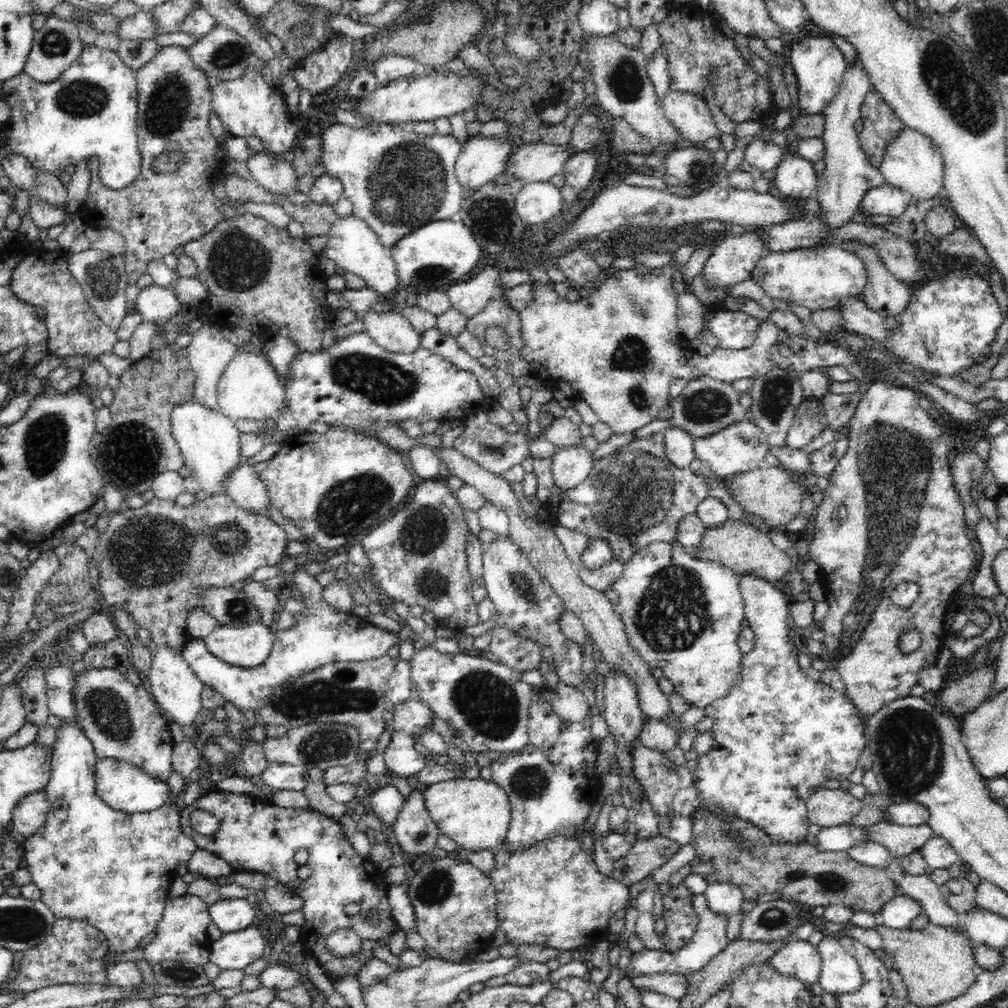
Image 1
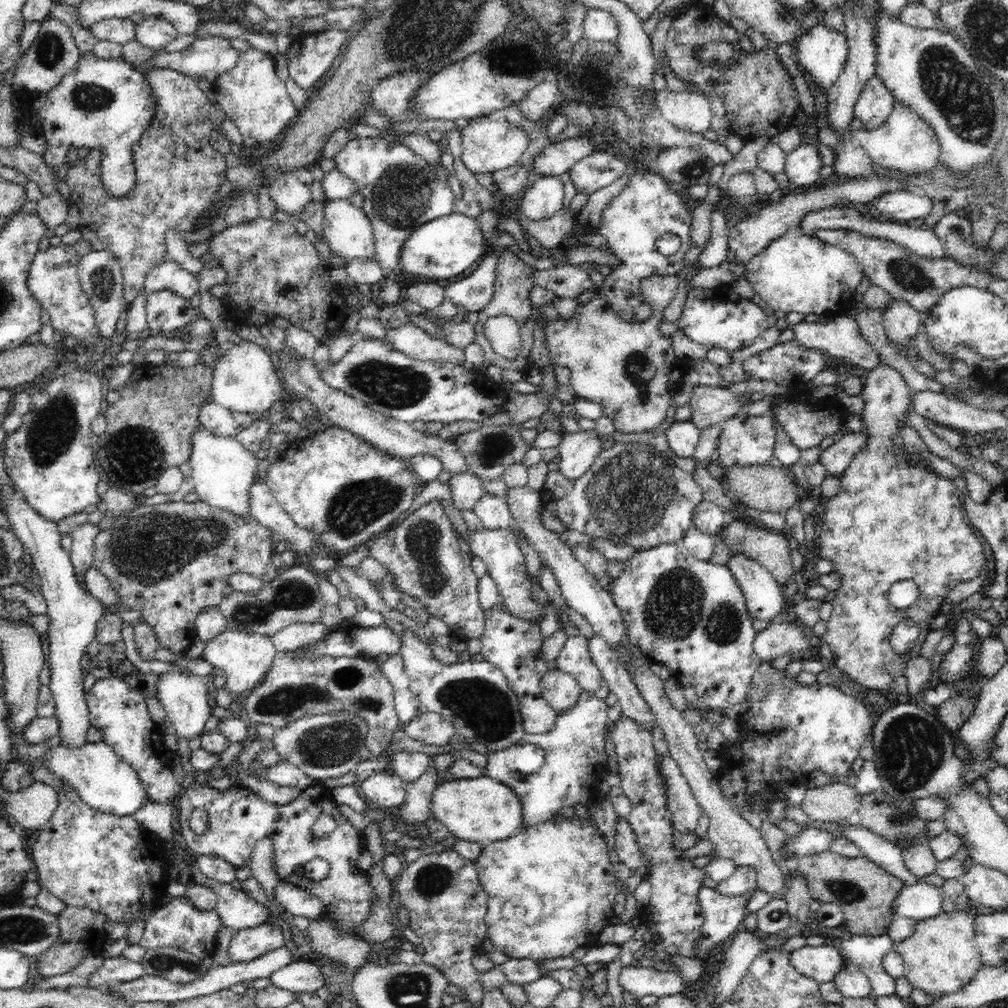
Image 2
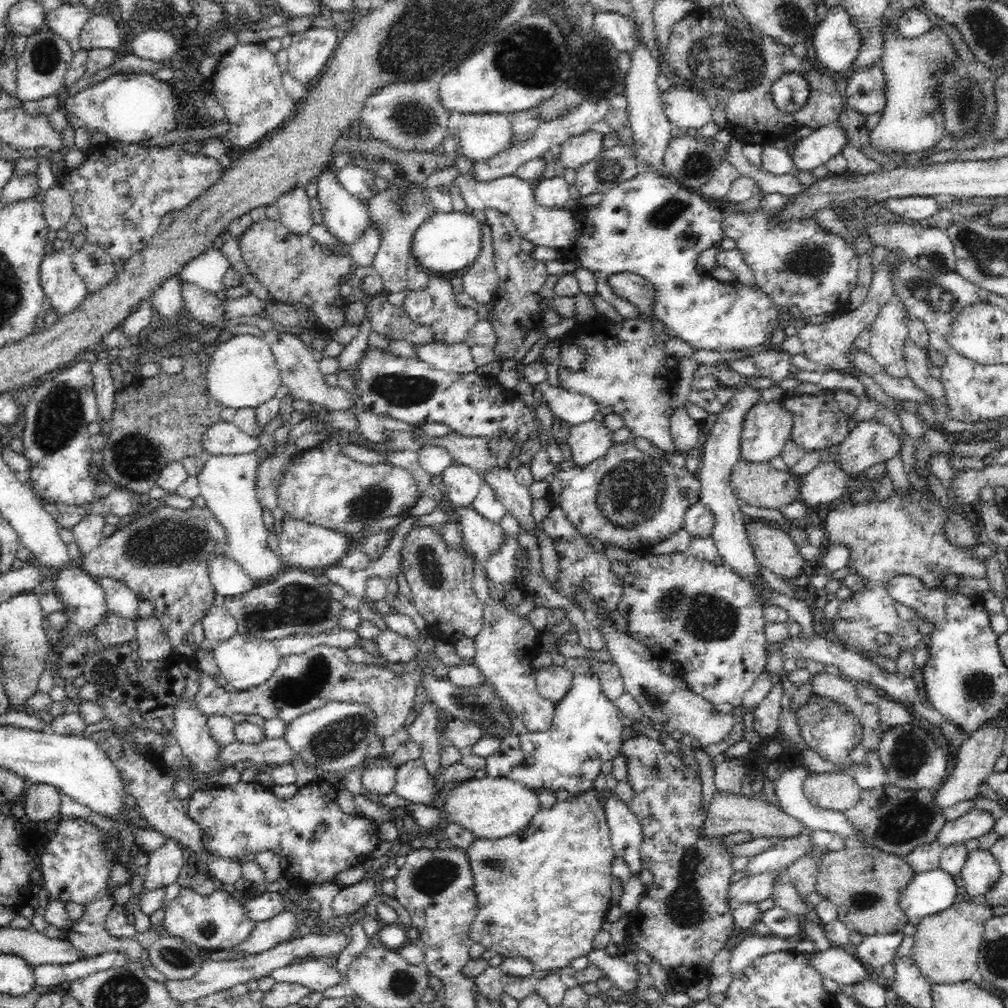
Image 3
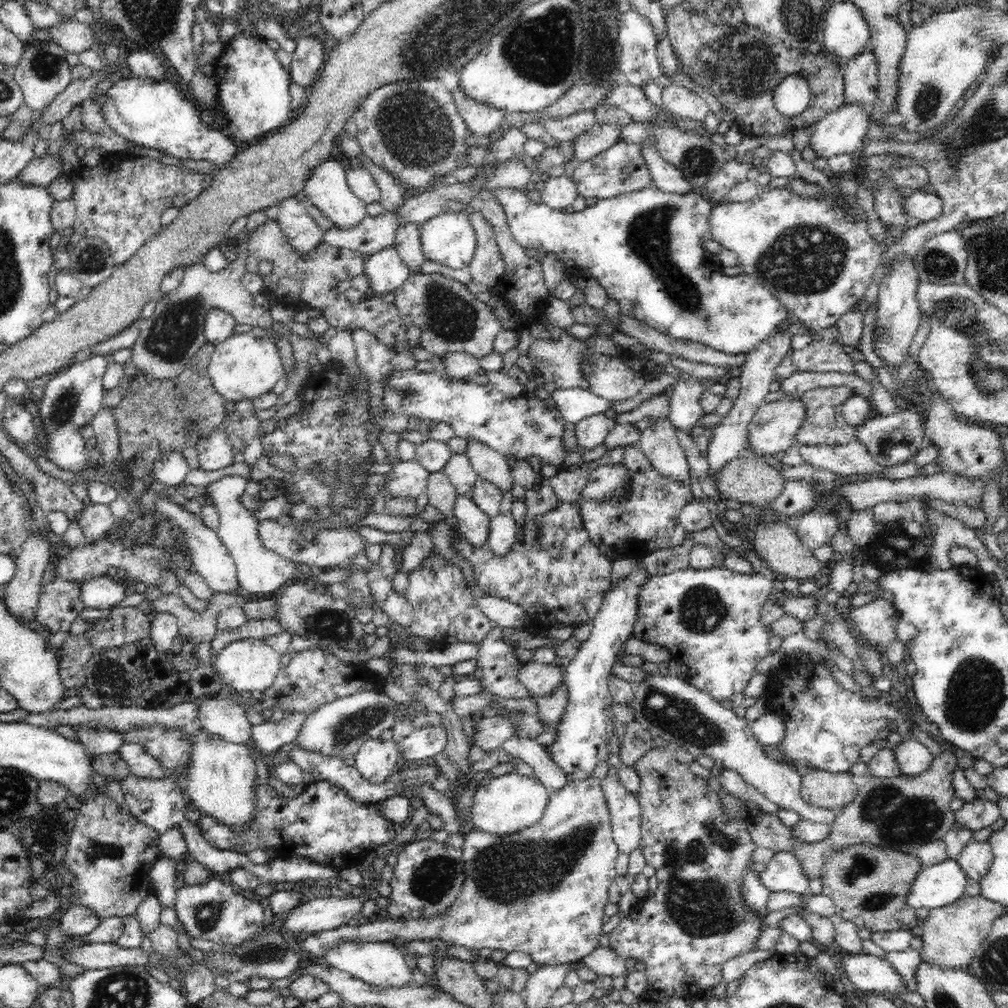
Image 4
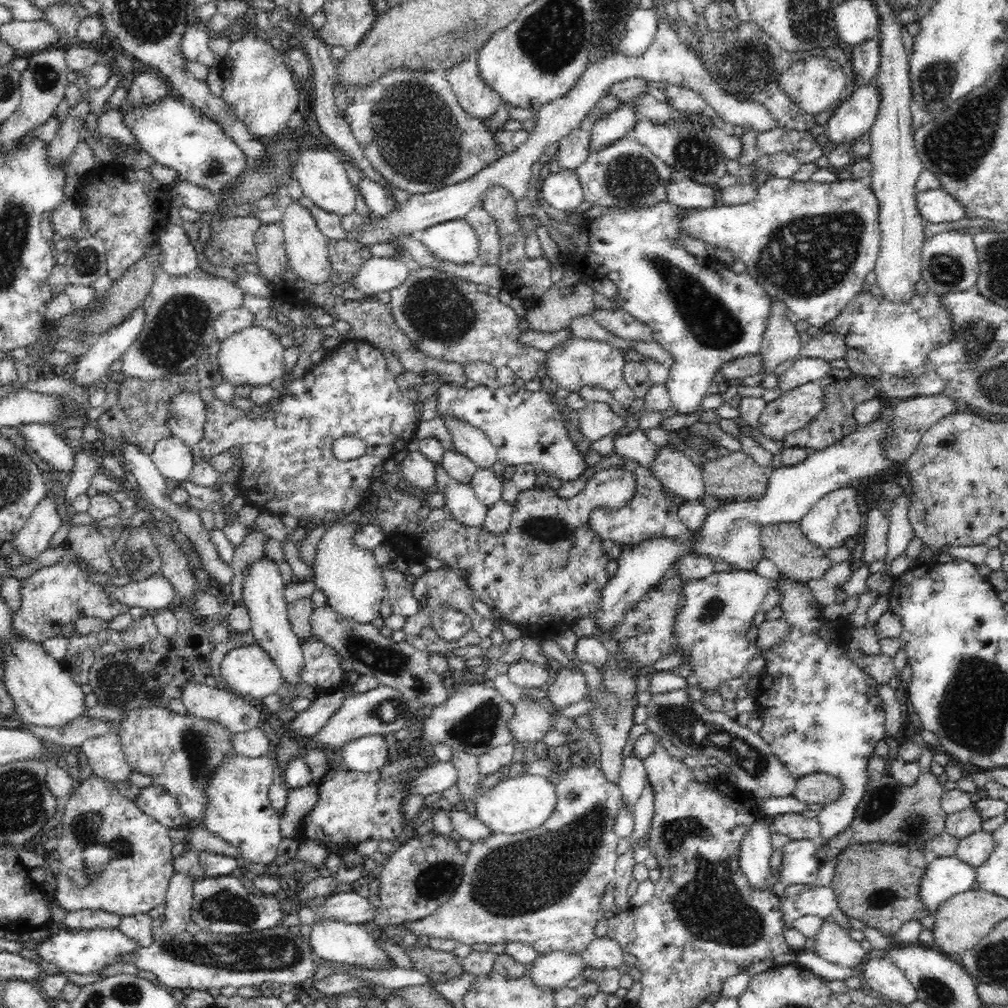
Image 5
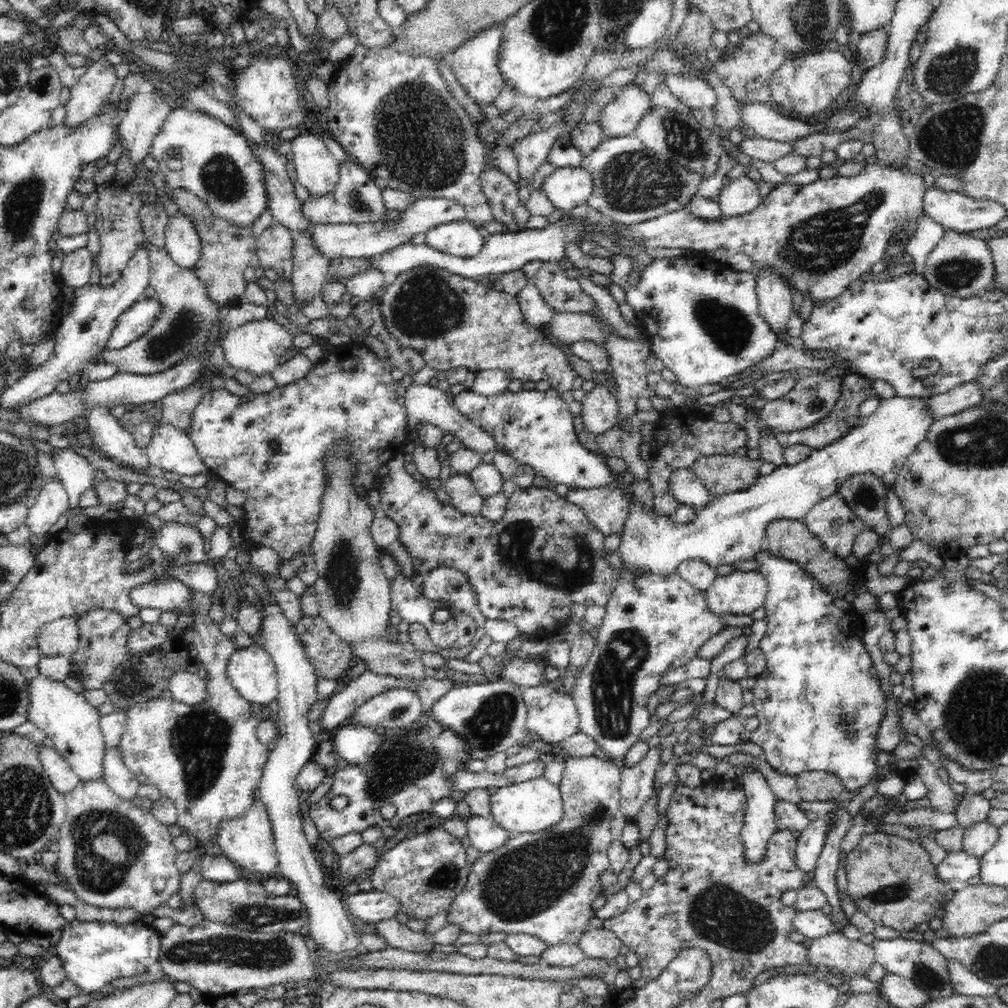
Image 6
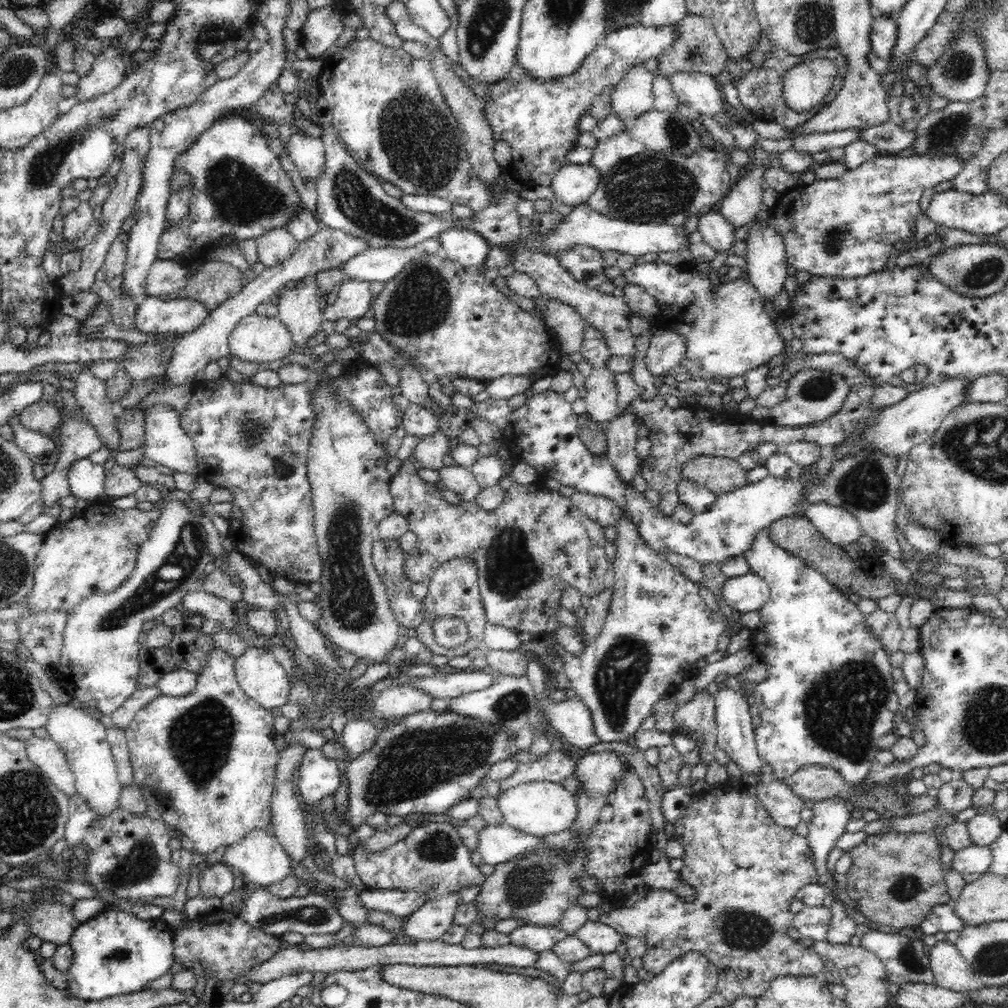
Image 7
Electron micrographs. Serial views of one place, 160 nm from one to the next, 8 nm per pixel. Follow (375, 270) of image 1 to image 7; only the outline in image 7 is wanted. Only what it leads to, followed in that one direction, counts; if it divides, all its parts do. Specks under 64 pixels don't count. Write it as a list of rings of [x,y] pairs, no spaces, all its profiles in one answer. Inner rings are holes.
[[[300,132],[290,135],[285,146],[298,169],[300,178],[317,182],[323,172],[323,162],[326,162],[324,141],[320,137]]]

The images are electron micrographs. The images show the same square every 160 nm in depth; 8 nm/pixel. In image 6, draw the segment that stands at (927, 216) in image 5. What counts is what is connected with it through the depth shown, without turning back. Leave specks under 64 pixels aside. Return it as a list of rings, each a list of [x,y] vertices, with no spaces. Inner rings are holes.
[[[932,188],[924,193],[923,212],[946,230],[958,233],[990,228],[1006,217],[1004,206],[997,202]]]

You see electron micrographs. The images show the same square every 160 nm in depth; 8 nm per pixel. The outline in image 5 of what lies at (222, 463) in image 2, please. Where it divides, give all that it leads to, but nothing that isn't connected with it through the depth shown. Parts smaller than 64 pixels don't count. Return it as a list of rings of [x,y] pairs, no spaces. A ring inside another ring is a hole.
[[[268,557],[260,558],[244,571],[242,582],[242,604],[251,616],[251,632],[258,646],[274,660],[282,673],[282,682],[297,684],[301,682],[301,668],[304,660],[302,644],[294,634],[287,617],[287,603],[284,599],[286,582],[280,575],[278,562]]]

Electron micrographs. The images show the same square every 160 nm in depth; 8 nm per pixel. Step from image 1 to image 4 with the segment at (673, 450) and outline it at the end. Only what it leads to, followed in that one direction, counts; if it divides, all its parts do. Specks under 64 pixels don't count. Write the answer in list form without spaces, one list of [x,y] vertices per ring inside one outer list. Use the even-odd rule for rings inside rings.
[[[683,374],[678,376],[671,397],[670,412],[668,421],[682,431],[694,433],[698,428],[698,422],[706,413],[701,406],[704,386],[695,377]]]

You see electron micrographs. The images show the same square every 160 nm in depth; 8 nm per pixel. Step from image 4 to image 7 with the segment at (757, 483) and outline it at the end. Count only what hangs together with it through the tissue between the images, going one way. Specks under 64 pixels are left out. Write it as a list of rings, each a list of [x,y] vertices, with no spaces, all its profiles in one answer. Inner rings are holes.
[[[702,456],[682,466],[682,479],[705,486],[719,495],[746,486],[747,471],[736,459]]]

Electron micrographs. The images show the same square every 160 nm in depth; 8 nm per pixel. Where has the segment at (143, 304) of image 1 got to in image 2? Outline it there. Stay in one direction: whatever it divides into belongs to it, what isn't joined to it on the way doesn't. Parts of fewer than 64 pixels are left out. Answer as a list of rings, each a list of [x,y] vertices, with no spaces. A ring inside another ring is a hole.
[[[164,289],[147,294],[145,311],[147,328],[152,333],[180,330],[184,324],[203,317],[196,315],[189,300]]]

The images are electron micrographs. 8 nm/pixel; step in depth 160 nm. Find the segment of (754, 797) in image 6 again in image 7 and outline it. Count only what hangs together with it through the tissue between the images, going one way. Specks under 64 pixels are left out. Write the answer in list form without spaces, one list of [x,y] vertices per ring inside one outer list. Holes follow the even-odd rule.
[[[726,686],[718,688],[715,692],[714,698],[716,703],[716,723],[717,726],[717,746],[722,748],[727,752],[732,762],[737,764],[737,767],[743,774],[761,774],[761,769],[764,761],[760,758],[757,753],[757,748],[755,744],[755,717],[750,714],[749,704],[746,701],[748,692],[738,692],[738,690],[730,689]]]

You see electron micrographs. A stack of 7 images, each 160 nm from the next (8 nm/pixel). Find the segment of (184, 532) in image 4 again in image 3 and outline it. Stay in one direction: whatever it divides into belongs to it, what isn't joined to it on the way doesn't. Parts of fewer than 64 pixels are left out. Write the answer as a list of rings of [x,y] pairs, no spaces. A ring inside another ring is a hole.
[[[229,555],[212,558],[212,562],[208,564],[208,575],[216,593],[224,597],[248,592],[256,586],[254,581],[246,576],[244,569]]]

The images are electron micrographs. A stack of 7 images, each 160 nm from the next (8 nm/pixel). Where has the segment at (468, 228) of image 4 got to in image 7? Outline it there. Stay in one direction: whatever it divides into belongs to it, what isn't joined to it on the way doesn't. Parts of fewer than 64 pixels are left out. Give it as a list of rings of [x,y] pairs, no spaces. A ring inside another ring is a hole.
[[[458,227],[448,229],[437,239],[443,256],[458,262],[462,268],[480,270],[485,265],[491,246],[478,233]]]

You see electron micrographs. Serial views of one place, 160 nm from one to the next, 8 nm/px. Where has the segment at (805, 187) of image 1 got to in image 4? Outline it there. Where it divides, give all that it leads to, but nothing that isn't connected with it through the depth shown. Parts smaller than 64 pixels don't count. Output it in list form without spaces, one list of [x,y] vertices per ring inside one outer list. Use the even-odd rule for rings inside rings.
[[[861,102],[844,104],[828,112],[813,126],[809,146],[815,158],[828,159],[840,154],[857,156],[867,132],[870,109]]]

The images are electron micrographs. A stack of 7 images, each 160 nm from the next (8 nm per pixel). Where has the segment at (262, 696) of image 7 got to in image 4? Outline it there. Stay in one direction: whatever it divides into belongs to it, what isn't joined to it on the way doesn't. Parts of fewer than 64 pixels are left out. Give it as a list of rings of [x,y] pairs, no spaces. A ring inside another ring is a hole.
[[[245,638],[230,642],[216,658],[214,668],[220,673],[222,682],[228,691],[263,692],[277,677],[283,667],[279,653],[264,639]]]

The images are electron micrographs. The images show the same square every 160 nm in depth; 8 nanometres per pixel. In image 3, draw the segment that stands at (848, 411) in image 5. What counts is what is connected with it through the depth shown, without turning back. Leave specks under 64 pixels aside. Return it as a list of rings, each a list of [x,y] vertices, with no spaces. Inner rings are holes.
[[[824,390],[817,394],[788,396],[783,404],[786,406],[786,410],[794,415],[791,442],[807,452],[830,447],[836,448],[846,440],[846,436],[850,433],[852,424],[849,422],[849,417],[842,413],[834,397],[834,390]]]

